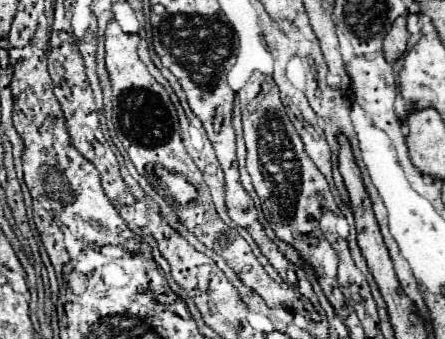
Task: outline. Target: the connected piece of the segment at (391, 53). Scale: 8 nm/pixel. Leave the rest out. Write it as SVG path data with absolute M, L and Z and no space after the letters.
M399 16L391 30L387 32L385 36L385 42L383 42L383 54L389 62L395 62L403 52L405 52L405 46L407 46L407 38L409 38L409 32L407 32L407 22L405 22L405 16Z

